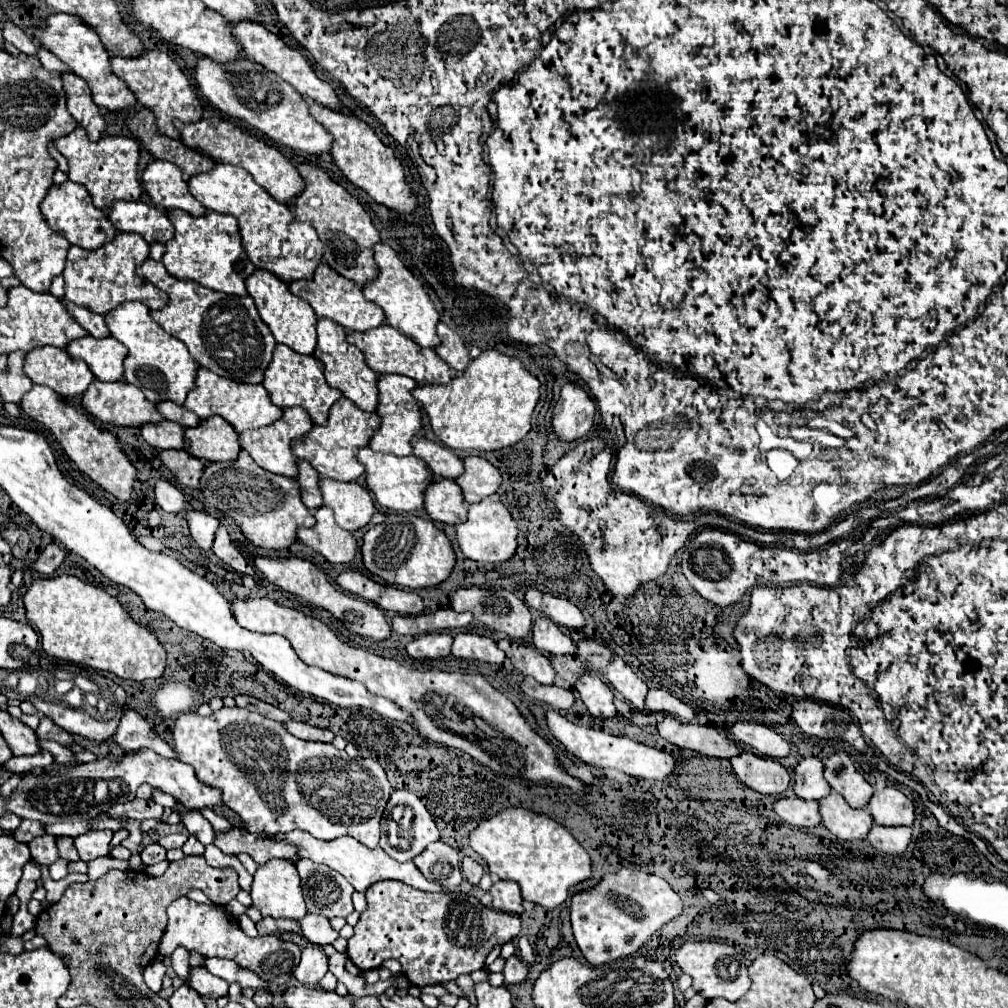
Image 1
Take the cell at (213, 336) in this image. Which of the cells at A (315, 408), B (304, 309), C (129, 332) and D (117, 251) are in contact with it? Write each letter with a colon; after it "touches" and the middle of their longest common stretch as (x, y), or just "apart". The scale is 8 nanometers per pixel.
A: touches (269, 363)
B: touches (261, 318)
C: touches (176, 337)
D: touches (153, 286)

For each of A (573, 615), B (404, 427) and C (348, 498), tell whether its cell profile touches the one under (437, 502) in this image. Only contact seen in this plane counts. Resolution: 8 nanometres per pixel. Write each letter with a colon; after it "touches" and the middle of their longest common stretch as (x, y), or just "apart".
A: apart
B: apart
C: apart

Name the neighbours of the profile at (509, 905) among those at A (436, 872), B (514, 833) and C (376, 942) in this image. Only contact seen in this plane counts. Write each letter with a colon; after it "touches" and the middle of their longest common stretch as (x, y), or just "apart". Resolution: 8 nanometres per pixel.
A: apart
B: touches (511, 880)
C: touches (504, 911)

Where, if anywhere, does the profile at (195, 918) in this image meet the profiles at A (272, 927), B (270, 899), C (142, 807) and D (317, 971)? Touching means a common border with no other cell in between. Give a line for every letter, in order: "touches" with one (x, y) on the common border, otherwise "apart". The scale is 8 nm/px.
A: touches (268, 934)
B: apart
C: apart
D: touches (297, 964)

